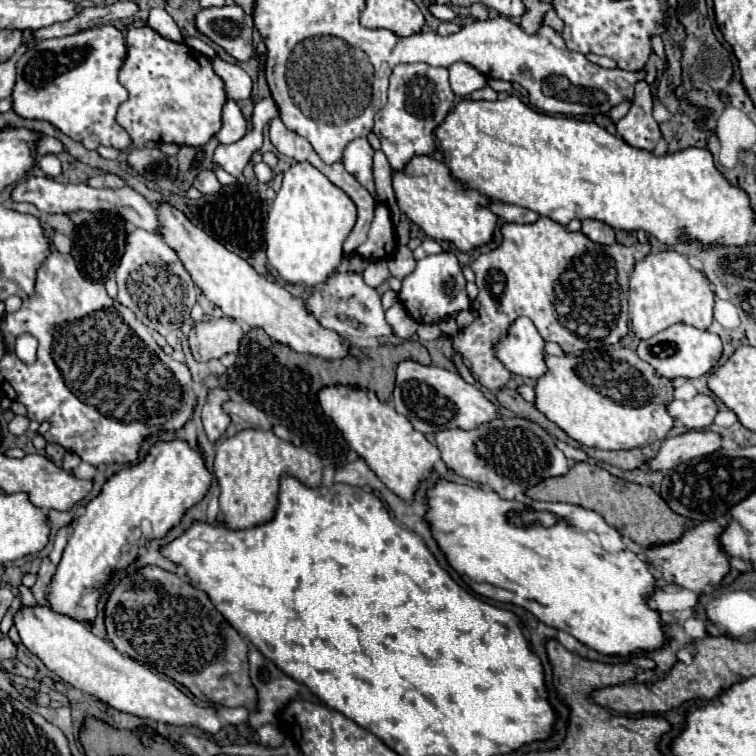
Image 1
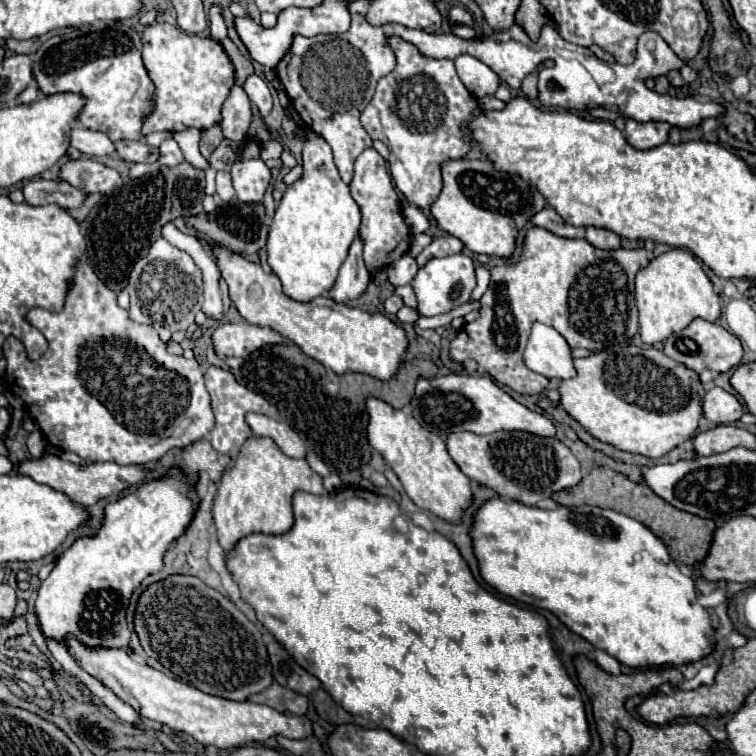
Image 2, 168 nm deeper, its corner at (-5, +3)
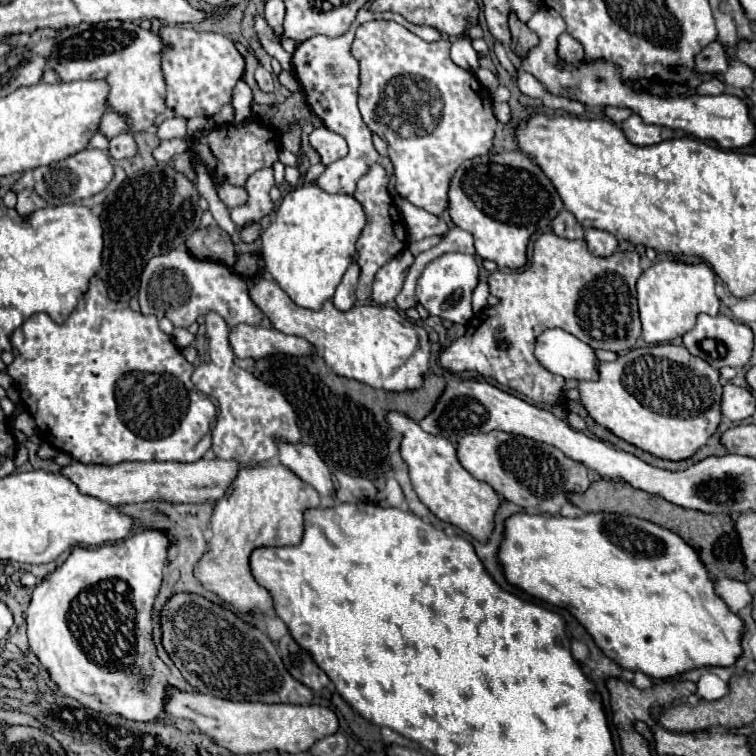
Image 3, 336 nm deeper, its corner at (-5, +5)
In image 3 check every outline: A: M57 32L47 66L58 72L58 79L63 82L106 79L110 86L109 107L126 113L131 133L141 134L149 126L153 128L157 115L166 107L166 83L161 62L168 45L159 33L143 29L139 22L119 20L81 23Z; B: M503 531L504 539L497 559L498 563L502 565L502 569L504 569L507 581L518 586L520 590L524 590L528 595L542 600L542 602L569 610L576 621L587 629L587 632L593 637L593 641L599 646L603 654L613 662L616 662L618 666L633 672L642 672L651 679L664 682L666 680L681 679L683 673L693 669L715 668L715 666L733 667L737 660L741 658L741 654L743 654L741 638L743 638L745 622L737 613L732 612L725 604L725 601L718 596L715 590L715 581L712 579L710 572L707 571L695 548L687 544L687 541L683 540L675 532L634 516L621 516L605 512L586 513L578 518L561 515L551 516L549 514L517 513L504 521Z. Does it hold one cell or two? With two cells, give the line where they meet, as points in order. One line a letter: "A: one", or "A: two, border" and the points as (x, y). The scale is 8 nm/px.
A: one
B: one

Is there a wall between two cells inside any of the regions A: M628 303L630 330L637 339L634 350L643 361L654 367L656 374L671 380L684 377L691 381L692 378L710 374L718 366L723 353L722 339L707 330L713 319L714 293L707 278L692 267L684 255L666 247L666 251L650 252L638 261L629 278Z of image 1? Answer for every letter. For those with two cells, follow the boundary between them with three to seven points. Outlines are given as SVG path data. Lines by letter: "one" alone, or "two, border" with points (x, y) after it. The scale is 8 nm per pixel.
A: two, border (706, 330), (697, 328), (692, 324), (676, 323), (671, 324), (649, 338), (637, 341)

